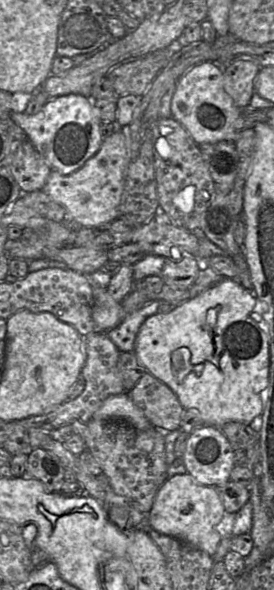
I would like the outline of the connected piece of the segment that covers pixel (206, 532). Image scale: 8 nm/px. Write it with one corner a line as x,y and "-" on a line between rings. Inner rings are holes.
188,473
176,474
167,478
158,489
149,511
149,521
156,531
213,556
221,541
220,523
225,512
216,487
202,485

